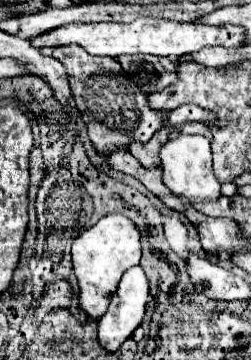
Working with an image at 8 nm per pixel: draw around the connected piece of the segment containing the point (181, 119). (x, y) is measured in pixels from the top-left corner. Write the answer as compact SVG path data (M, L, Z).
M77 45L43 47L43 53L59 59L63 63L75 105L81 111L81 117L89 129L89 139L91 139L95 151L101 155L111 155L117 149L129 149L133 139L147 143L163 127L177 127L177 125L185 125L191 121L217 125L217 115L213 111L197 107L197 105L181 105L177 109L171 109L169 113L149 107L147 95L143 95L139 91L139 87L135 83L131 83L129 75L123 71L123 67L119 65L117 59L87 55Z

